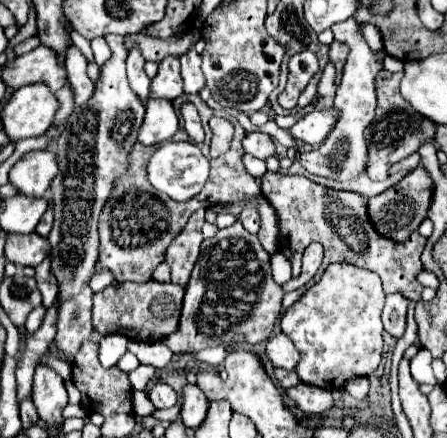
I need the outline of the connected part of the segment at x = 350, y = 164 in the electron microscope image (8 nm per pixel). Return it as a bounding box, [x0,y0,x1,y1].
[300,17,384,181]

